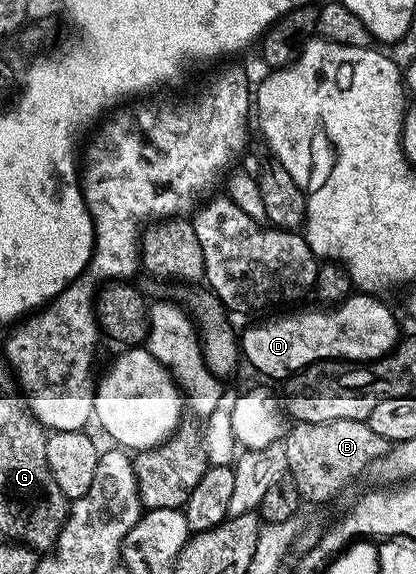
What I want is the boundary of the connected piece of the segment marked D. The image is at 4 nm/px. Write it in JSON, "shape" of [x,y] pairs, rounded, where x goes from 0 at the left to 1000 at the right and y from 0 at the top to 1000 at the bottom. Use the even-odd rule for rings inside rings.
{"shape":[[[861,509],[805,537],[767,537],[697,547],[577,582],[572,598],[587,627],[644,659],[688,662],[719,645],[769,629],[885,631],[950,608],[962,592],[957,564],[940,540],[901,514]]]}

